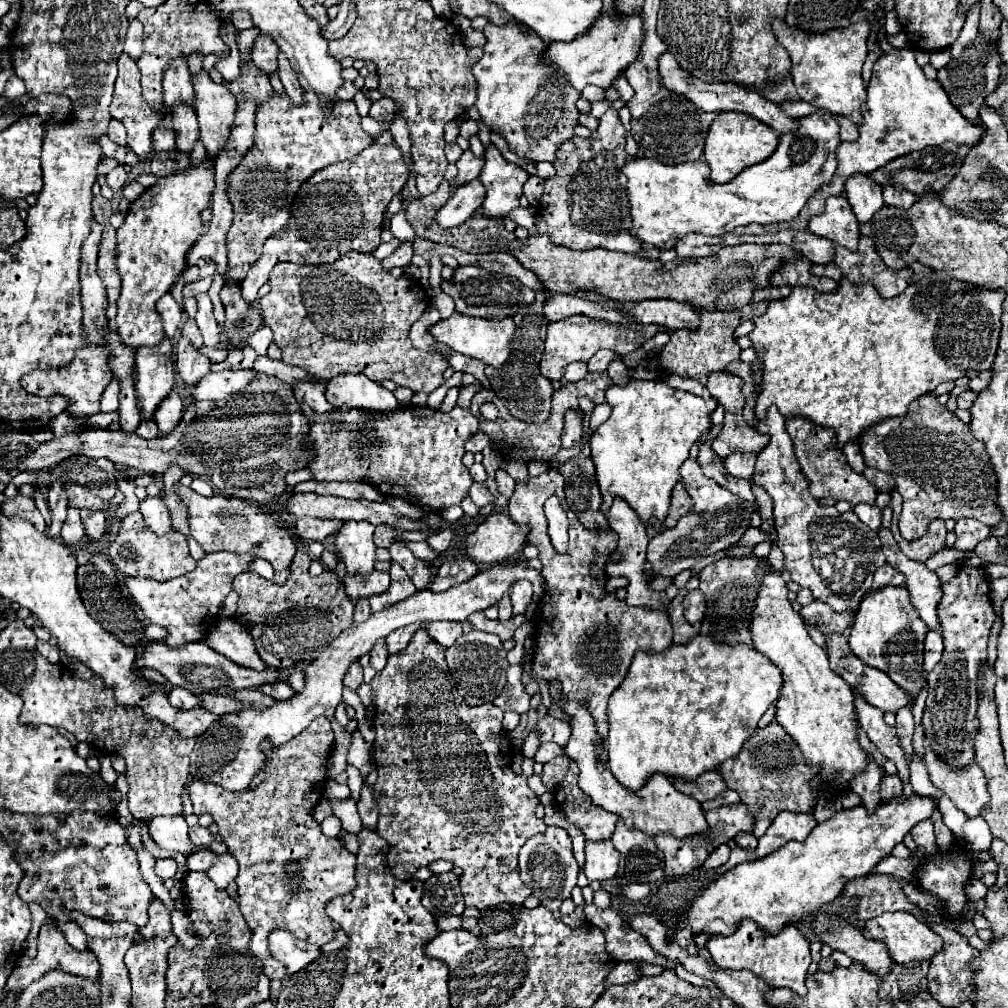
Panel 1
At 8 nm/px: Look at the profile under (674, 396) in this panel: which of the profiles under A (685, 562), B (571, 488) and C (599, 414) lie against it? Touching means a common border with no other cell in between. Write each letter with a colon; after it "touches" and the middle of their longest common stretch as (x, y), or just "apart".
A: touches (679, 469)
B: touches (597, 484)
C: touches (609, 415)

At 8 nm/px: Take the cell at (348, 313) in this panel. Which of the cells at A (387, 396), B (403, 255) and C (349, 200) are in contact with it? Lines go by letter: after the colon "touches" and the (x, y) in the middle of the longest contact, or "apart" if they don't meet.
A: touches (354, 373)
B: touches (383, 266)
C: touches (316, 264)

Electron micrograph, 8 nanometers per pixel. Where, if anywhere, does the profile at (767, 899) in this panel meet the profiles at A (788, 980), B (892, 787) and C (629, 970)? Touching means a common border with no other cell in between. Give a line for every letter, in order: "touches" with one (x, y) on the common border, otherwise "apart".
A: touches (757, 924)
B: touches (891, 797)
C: apart

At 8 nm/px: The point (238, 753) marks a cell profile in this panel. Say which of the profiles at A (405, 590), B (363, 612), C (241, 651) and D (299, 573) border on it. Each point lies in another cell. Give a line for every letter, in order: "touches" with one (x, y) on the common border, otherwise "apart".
A: touches (395, 603)
B: touches (364, 620)
C: apart
D: touches (327, 645)

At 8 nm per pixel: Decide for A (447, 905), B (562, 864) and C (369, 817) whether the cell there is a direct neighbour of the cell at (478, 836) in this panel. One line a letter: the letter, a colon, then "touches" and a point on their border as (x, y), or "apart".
A: touches (462, 893)
B: touches (518, 862)
C: touches (377, 806)

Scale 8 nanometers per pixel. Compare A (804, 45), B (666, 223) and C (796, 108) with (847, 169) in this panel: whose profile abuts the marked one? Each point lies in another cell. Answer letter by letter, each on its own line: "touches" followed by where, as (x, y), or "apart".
A: touches (862, 107)
B: touches (804, 204)
C: apart

